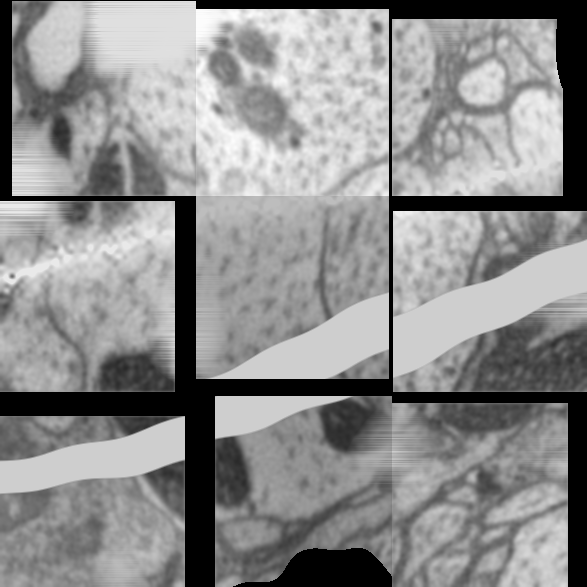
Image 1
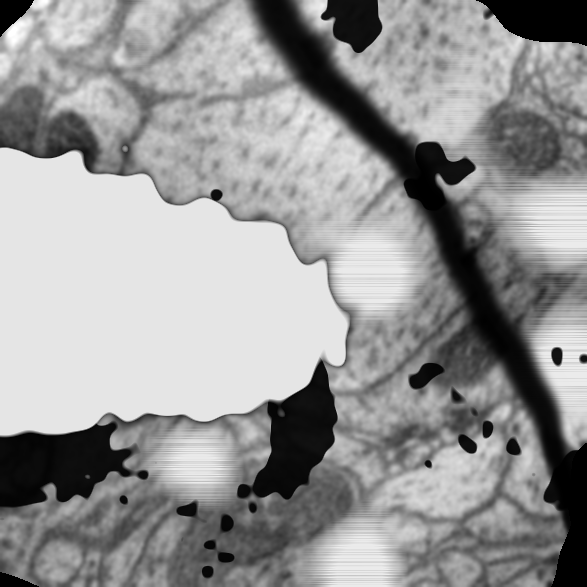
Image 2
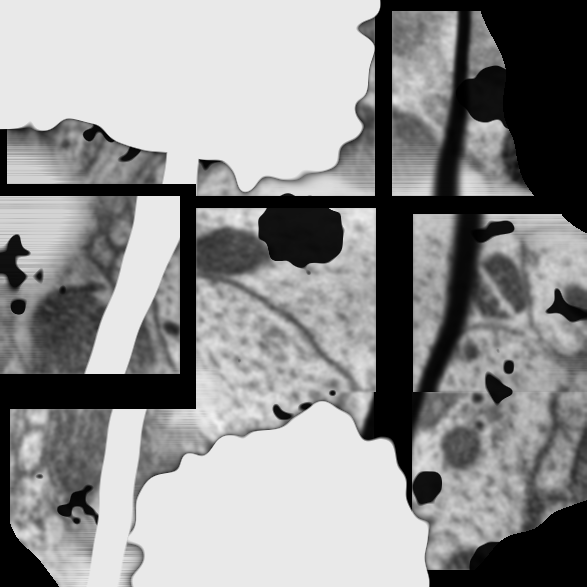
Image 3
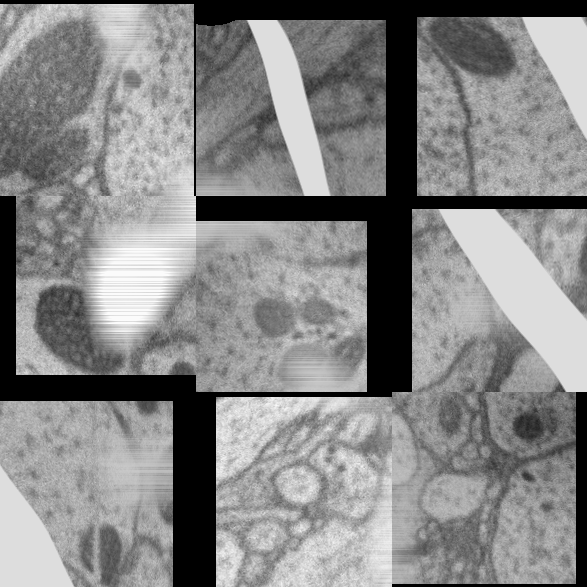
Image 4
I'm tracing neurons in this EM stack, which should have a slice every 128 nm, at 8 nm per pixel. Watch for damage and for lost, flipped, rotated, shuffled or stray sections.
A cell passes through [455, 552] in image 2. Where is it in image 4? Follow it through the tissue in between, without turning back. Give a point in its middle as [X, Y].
[298, 483]

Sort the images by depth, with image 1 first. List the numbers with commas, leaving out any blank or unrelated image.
1, 3, 4, 2

